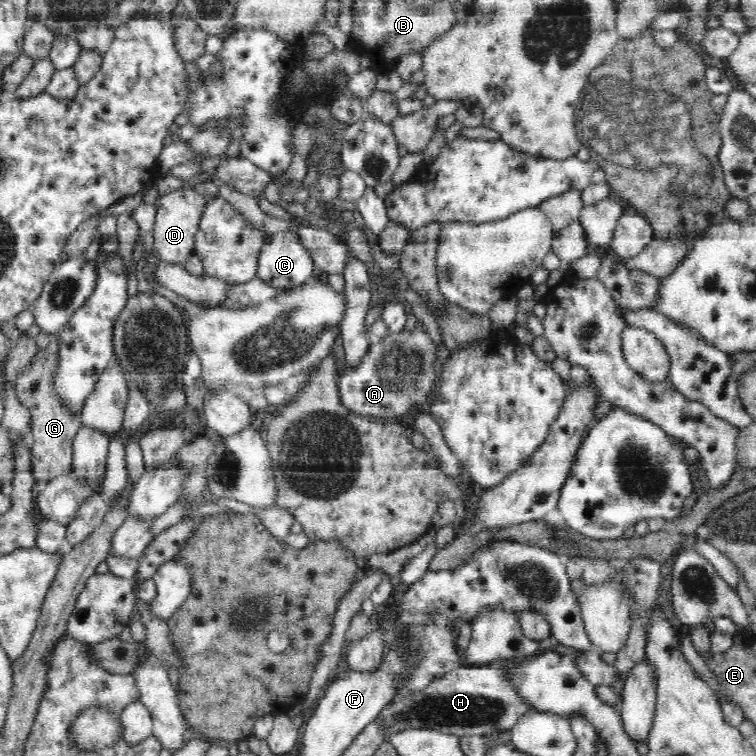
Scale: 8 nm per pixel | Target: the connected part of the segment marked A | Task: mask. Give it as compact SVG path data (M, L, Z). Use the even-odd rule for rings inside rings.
M420 323L413 331L404 330L398 333L389 333L388 337L373 341L362 362L356 367L348 367L343 374L338 376L337 383L343 405L356 415L369 419L393 420L410 425L416 412L425 410L428 413L430 410L429 398L440 380L434 371L435 358L434 341L430 339Z

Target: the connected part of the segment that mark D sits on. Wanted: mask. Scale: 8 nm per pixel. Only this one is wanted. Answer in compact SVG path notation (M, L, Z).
M189 186L181 189L158 197L155 203L157 216L153 226L154 249L162 260L176 265L182 265L193 254L199 220L203 218L204 208L207 207L206 198L194 188Z

